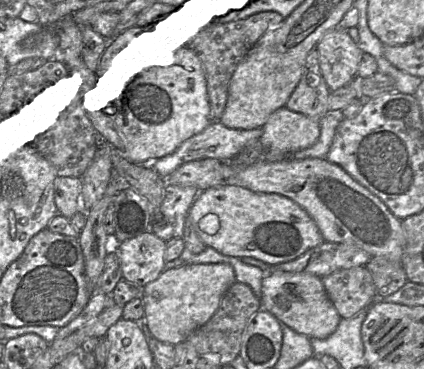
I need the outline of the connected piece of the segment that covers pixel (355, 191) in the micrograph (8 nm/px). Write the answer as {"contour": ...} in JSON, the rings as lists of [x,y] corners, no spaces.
{"contour":[[[326,158],[258,161],[238,171],[225,183],[288,197],[309,214],[324,241],[352,244],[371,257],[401,262],[405,245],[402,220],[396,218],[378,197]]]}

